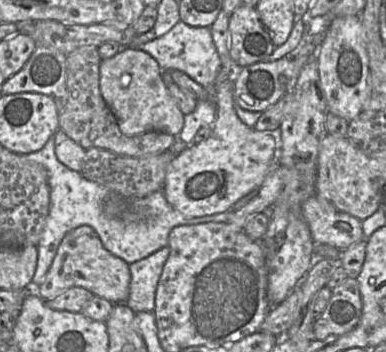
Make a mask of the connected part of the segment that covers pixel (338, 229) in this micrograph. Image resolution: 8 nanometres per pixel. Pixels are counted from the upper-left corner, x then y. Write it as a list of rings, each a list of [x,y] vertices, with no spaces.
[[[316,194],[303,202],[302,215],[315,244],[327,244],[342,251],[365,239],[361,220],[337,210]]]

